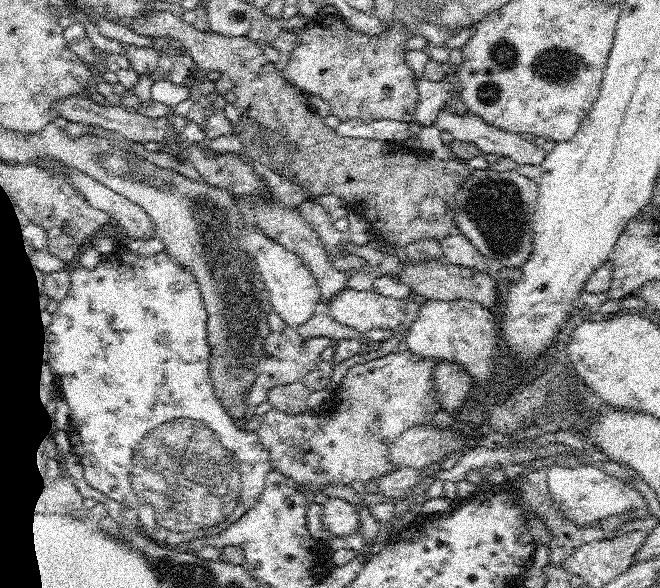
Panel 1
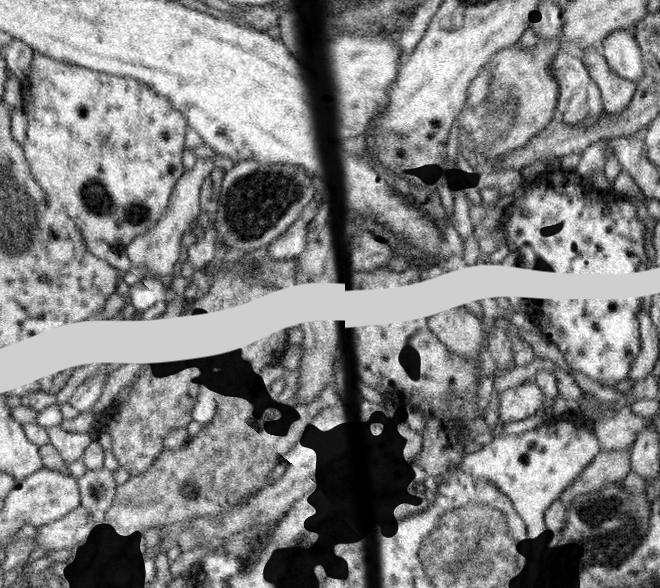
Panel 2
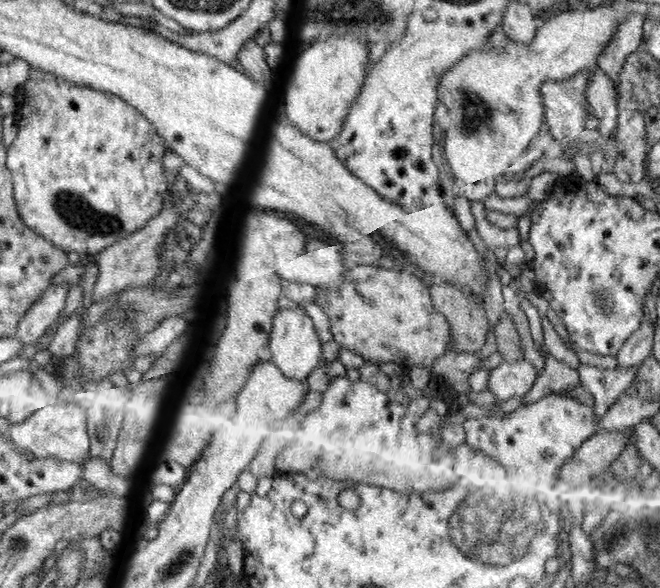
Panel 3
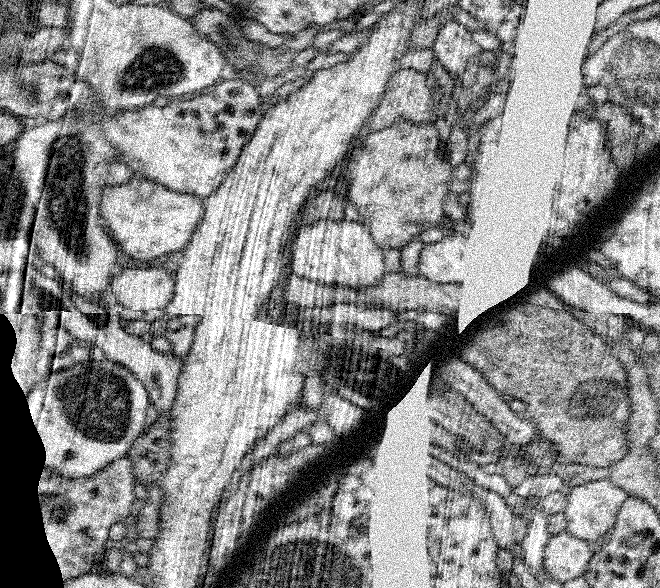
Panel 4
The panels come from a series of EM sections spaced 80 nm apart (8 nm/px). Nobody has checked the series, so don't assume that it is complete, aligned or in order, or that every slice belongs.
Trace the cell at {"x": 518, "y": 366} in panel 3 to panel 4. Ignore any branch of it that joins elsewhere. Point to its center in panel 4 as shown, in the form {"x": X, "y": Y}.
{"x": 454, "y": 46}

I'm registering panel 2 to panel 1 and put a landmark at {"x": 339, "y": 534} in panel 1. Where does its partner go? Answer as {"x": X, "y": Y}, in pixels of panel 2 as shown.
{"x": 545, "y": 397}

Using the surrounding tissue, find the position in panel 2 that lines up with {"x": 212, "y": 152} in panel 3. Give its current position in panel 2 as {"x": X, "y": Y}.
{"x": 230, "y": 126}

